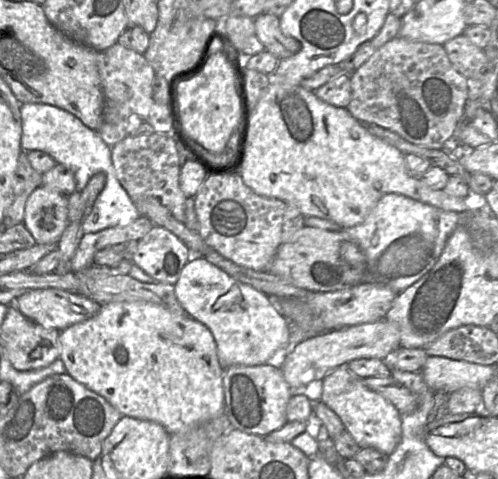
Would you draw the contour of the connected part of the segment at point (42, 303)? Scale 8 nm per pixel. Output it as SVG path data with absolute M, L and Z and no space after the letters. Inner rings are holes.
M57 288L30 290L16 301L25 317L59 331L93 317L101 306L87 296Z

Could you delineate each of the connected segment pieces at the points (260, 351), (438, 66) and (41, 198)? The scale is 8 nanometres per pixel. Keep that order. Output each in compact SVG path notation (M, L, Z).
M203 257L192 258L183 267L174 285L175 295L186 314L211 331L219 364L223 369L233 365L263 365L290 342L290 326L276 309L271 297L242 283Z
M401 36L376 49L350 76L352 95L347 110L354 118L360 122L374 123L412 144L433 150L444 149L463 116L468 100L467 78L453 67L443 45L412 41Z
M41 185L27 199L23 223L36 243L56 244L70 223L68 197Z

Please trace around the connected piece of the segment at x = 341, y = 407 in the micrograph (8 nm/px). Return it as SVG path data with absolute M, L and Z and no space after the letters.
M347 366L330 371L322 380L321 401L334 411L361 448L374 448L391 455L402 437L402 420L397 408L381 394L368 388Z

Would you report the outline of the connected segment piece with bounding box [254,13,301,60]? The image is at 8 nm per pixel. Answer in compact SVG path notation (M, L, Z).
M262 13L254 18L254 24L255 35L278 60L291 57L300 50L300 42L282 32L280 17Z

